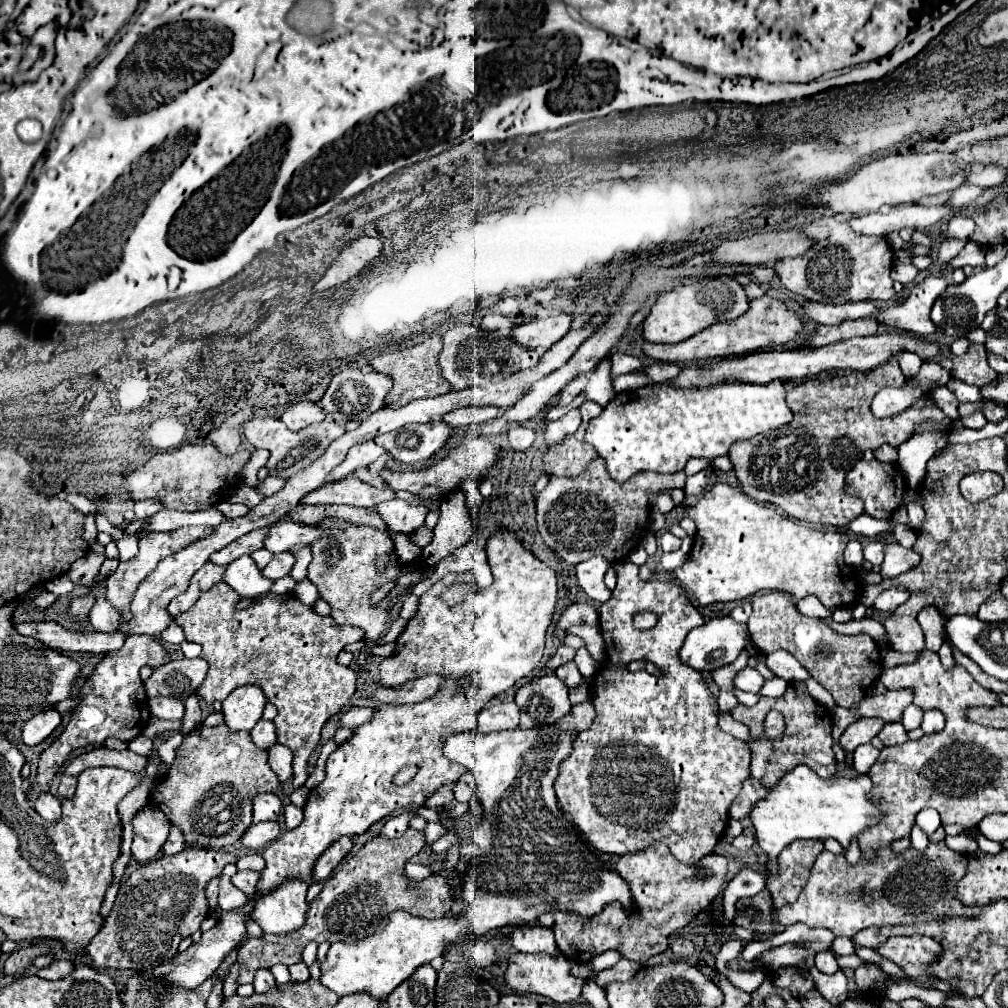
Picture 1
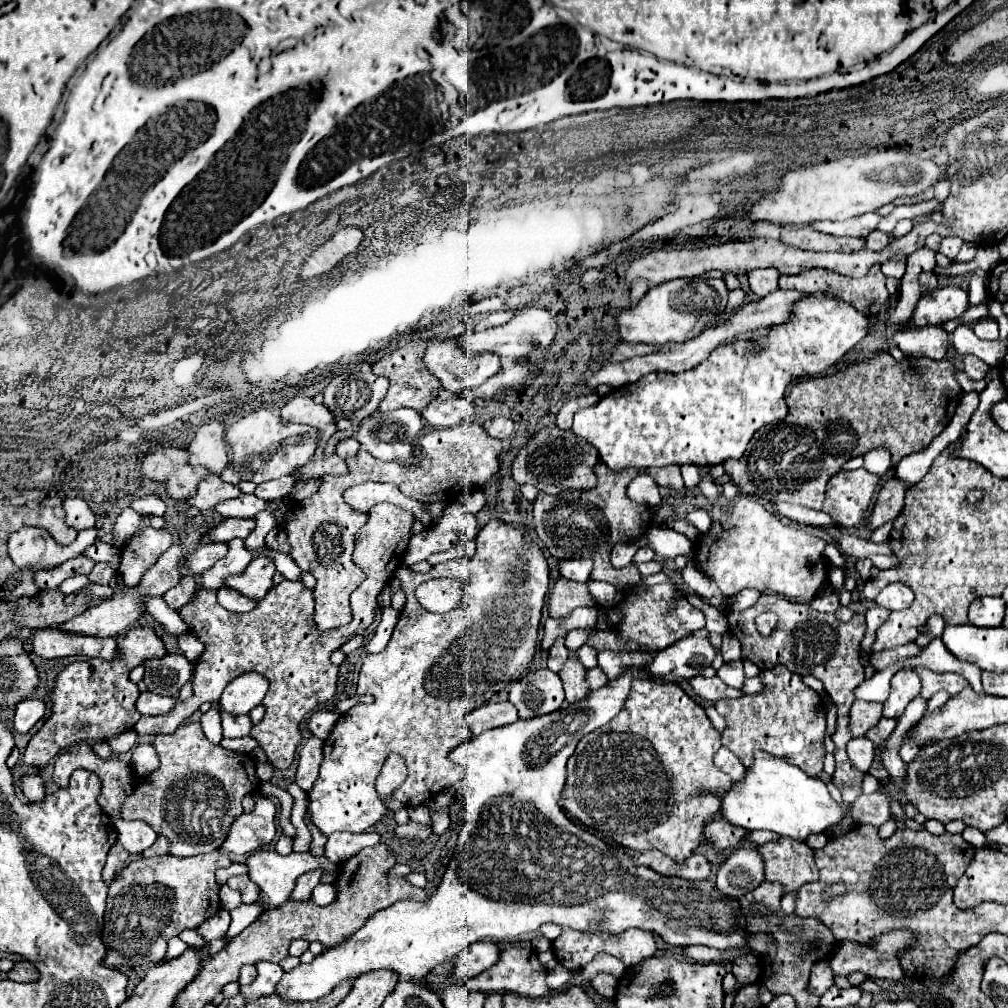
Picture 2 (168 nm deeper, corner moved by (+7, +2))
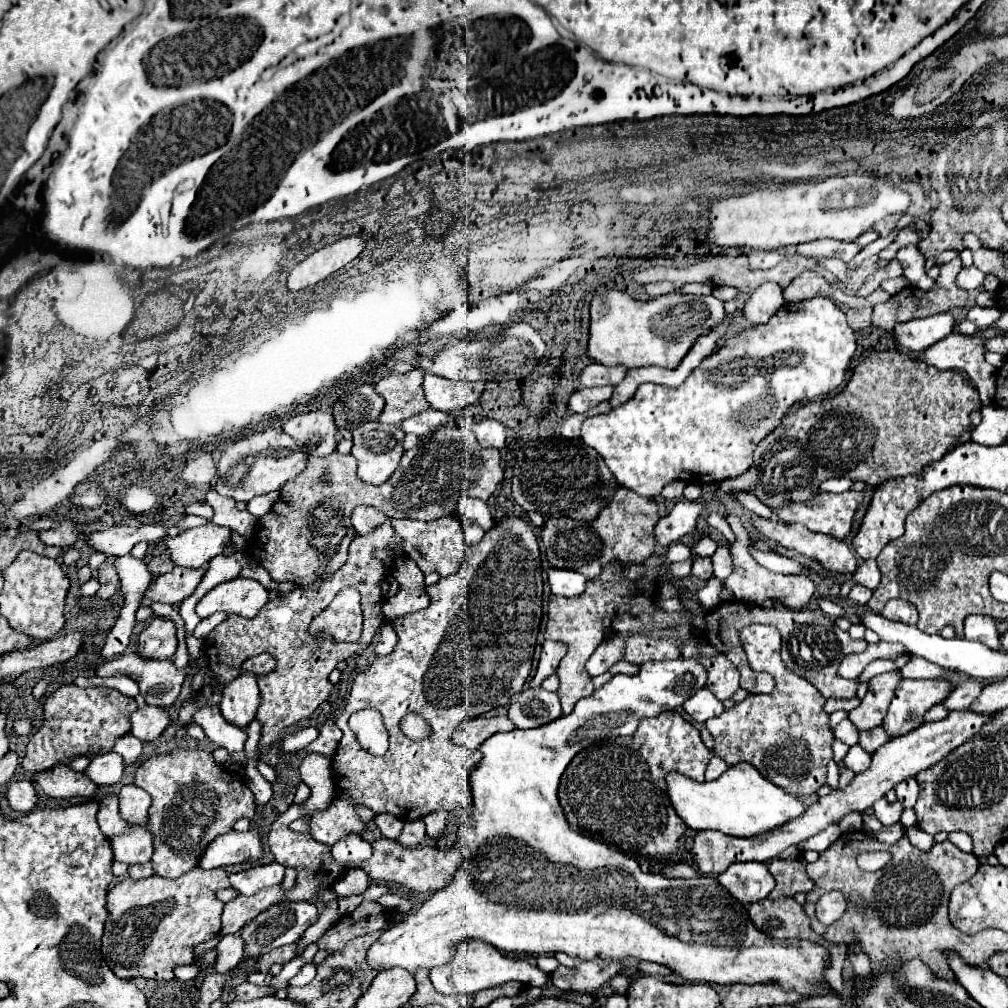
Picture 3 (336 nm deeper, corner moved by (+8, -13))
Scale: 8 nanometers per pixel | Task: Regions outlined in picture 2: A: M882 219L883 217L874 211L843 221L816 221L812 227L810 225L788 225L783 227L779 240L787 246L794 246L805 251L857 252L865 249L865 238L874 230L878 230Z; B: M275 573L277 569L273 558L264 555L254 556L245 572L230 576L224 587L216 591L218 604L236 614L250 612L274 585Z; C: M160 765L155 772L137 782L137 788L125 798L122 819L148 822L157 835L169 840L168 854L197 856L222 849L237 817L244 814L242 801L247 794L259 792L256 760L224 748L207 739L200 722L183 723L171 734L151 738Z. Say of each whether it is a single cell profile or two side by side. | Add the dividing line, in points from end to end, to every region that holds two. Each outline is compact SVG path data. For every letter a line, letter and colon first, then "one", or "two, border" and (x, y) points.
A: two, border (812, 226), (815, 230), (825, 233), (849, 235), (864, 239)
B: two, border (224, 587), (232, 587), (244, 595), (253, 597), (257, 601)
C: one

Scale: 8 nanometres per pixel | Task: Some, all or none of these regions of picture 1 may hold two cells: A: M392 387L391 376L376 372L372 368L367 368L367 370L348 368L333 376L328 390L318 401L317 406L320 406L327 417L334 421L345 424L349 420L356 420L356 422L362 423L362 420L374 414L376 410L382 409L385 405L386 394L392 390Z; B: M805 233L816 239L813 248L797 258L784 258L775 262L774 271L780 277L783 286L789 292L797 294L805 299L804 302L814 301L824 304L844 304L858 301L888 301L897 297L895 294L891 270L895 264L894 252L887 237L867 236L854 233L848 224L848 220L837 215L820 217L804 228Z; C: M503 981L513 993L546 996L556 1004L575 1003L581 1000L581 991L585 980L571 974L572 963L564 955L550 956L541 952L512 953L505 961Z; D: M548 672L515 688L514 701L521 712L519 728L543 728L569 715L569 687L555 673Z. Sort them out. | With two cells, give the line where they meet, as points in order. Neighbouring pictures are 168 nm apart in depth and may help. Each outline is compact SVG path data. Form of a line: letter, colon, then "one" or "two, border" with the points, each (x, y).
A: one
B: one
C: one
D: one

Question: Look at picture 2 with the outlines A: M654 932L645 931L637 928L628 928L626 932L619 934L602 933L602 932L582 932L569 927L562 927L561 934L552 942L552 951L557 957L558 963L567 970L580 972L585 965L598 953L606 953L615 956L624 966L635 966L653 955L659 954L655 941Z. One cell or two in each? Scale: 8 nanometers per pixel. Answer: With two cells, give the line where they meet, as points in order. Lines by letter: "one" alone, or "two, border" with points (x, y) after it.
A: one

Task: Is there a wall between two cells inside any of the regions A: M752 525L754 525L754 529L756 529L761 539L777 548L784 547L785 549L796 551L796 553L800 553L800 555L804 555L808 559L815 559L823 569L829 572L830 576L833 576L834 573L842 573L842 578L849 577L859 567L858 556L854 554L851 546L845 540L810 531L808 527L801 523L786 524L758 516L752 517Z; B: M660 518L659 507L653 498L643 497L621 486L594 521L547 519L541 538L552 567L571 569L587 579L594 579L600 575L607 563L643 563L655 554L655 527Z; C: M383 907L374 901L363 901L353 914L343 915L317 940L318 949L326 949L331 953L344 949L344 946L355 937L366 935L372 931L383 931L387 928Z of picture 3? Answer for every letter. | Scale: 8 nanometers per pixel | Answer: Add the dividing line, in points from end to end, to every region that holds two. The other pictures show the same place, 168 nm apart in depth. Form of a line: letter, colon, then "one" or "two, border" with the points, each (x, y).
A: one
B: one
C: one

